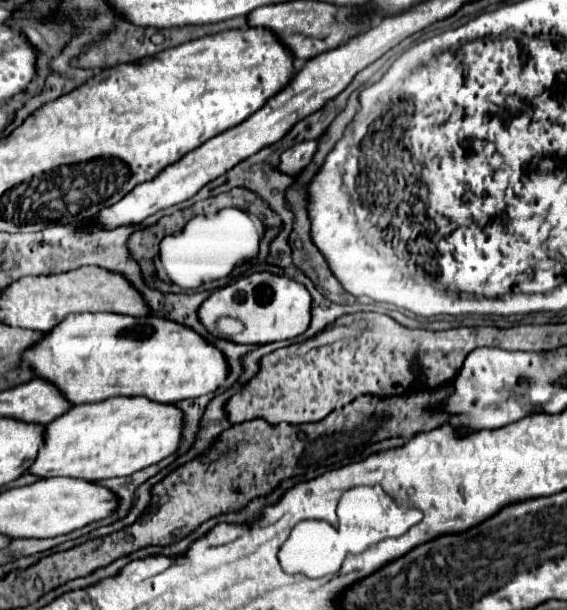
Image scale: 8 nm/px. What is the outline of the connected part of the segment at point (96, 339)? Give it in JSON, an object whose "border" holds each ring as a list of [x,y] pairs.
{"border":[[[80,313],[76,317],[66,317],[56,329],[52,329],[40,343],[36,343],[26,353],[26,365],[38,371],[42,379],[48,379],[58,385],[58,389],[74,403],[94,403],[104,401],[108,397],[134,397],[144,395],[152,397],[154,401],[176,403],[184,399],[196,399],[206,393],[214,393],[220,383],[230,375],[228,369],[222,369],[220,353],[210,353],[218,349],[214,343],[206,341],[188,325],[176,323],[172,319],[162,319],[154,315],[146,317],[132,317],[122,313]]]}

